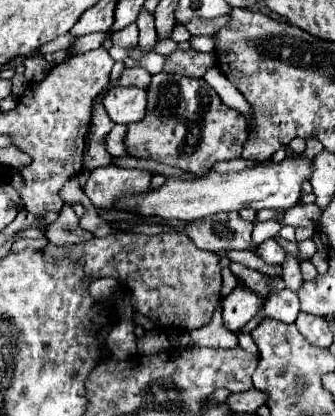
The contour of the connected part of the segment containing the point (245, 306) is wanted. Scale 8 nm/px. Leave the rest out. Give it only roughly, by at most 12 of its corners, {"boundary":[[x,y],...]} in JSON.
{"boundary":[[236,287],[222,303],[226,329],[240,331],[260,299]]}

